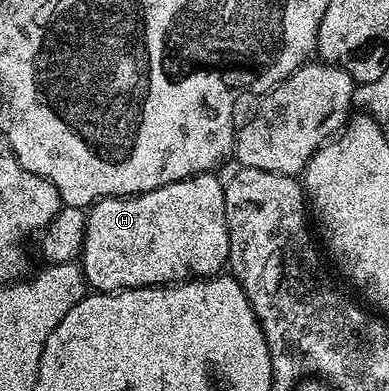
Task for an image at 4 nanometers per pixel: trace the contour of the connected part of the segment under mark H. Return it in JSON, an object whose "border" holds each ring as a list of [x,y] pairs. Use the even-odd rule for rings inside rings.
{"border":[[[202,172],[138,196],[110,196],[86,212],[80,267],[94,292],[153,288],[217,276],[230,258],[226,190],[214,172]]]}

